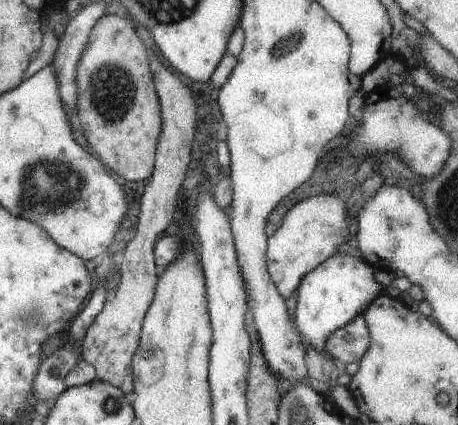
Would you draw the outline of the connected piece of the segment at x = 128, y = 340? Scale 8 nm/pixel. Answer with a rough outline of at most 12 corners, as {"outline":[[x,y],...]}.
{"outline":[[152,57],[161,108],[154,170],[113,298],[81,358],[134,390],[133,354],[157,285],[198,118],[190,89]]}

